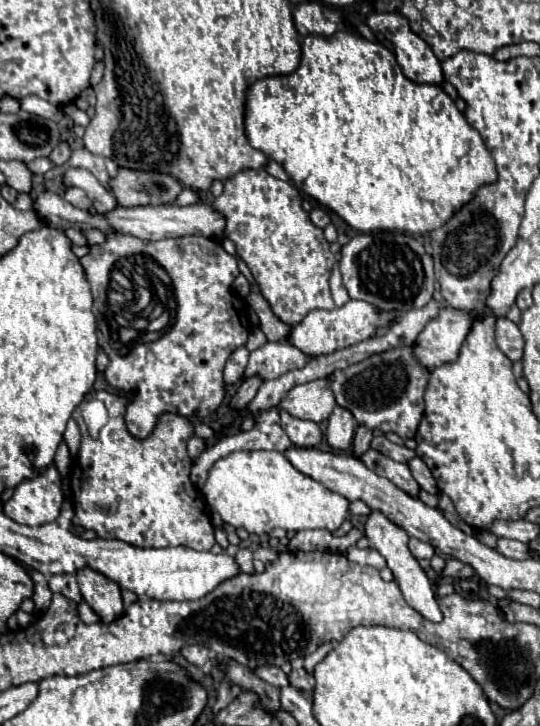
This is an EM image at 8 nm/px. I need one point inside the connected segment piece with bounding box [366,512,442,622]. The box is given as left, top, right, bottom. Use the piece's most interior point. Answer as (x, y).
(392, 542)

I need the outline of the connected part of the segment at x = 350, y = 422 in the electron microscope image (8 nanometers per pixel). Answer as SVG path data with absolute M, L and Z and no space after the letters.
M336 406L334 412L332 412L330 418L328 418L328 428L326 428L328 444L330 444L332 448L336 448L336 450L346 450L346 448L350 448L356 428L358 428L358 424L356 424L354 416L352 416L346 408Z

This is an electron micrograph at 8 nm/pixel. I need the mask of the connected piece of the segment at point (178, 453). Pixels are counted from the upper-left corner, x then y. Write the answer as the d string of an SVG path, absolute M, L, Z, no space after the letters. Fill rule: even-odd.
M94 390L72 412L82 432L76 458L80 486L74 488L74 524L94 530L100 538L116 538L140 548L188 546L210 550L216 544L210 512L188 478L192 460L186 452L186 442L194 432L192 422L180 414L166 412L156 422L152 434L146 440L138 440L126 428L126 406L128 400L124 396ZM99 400L112 402L103 404Z

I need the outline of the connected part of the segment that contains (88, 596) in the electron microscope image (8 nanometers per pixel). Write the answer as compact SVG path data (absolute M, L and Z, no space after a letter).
M88 566L76 570L76 578L84 600L92 606L92 610L100 616L102 622L112 622L122 616L124 606L116 582Z

